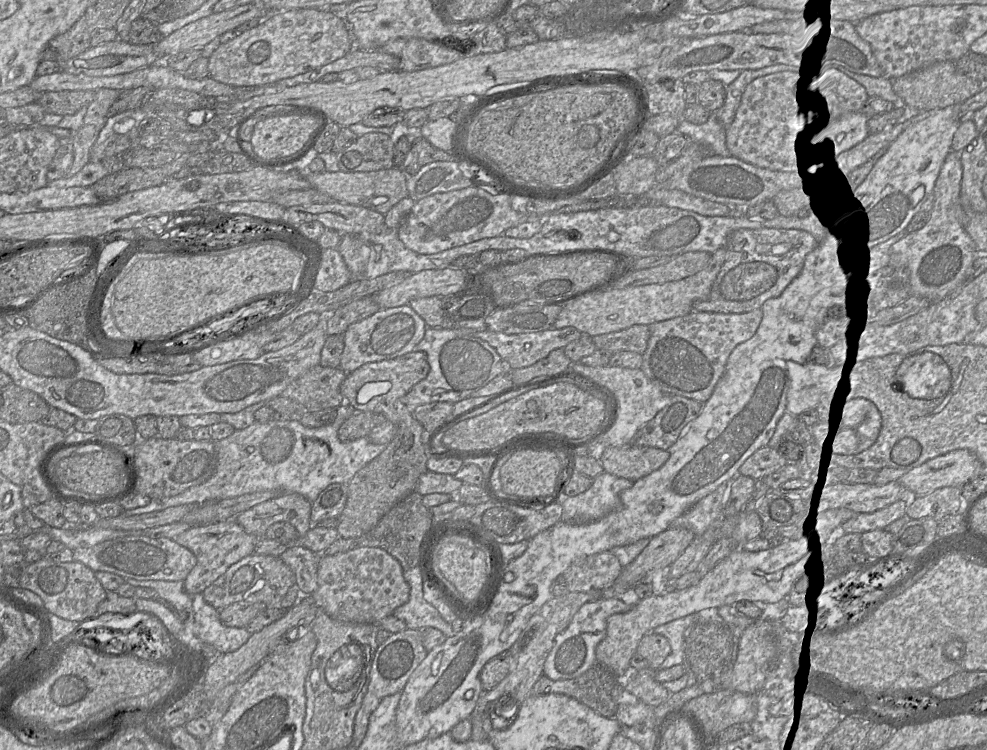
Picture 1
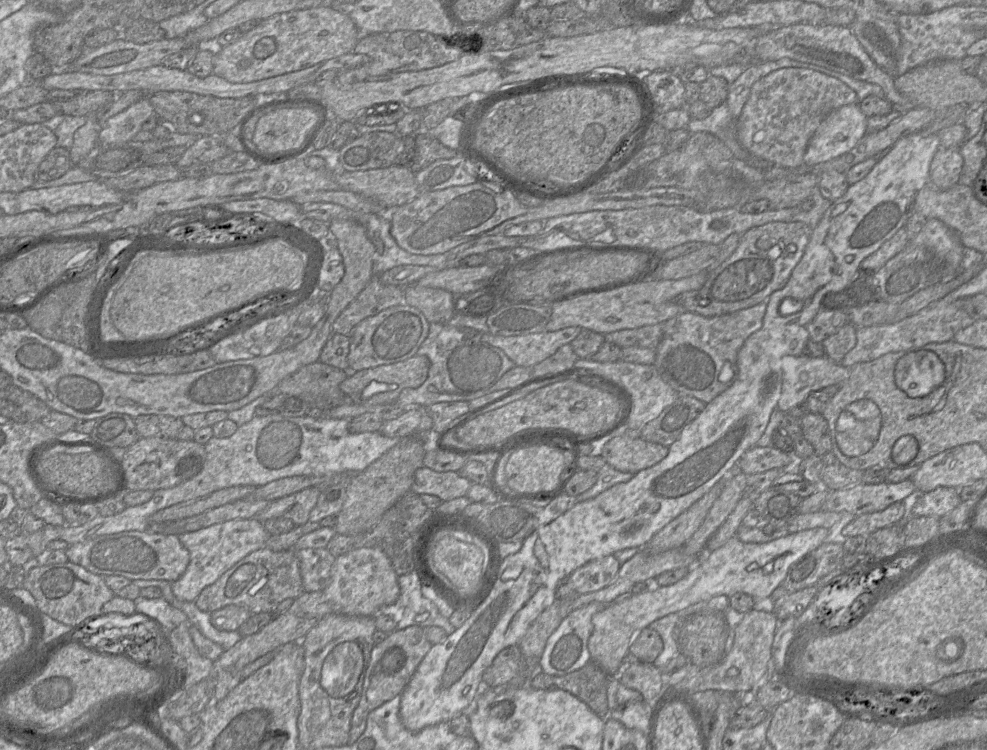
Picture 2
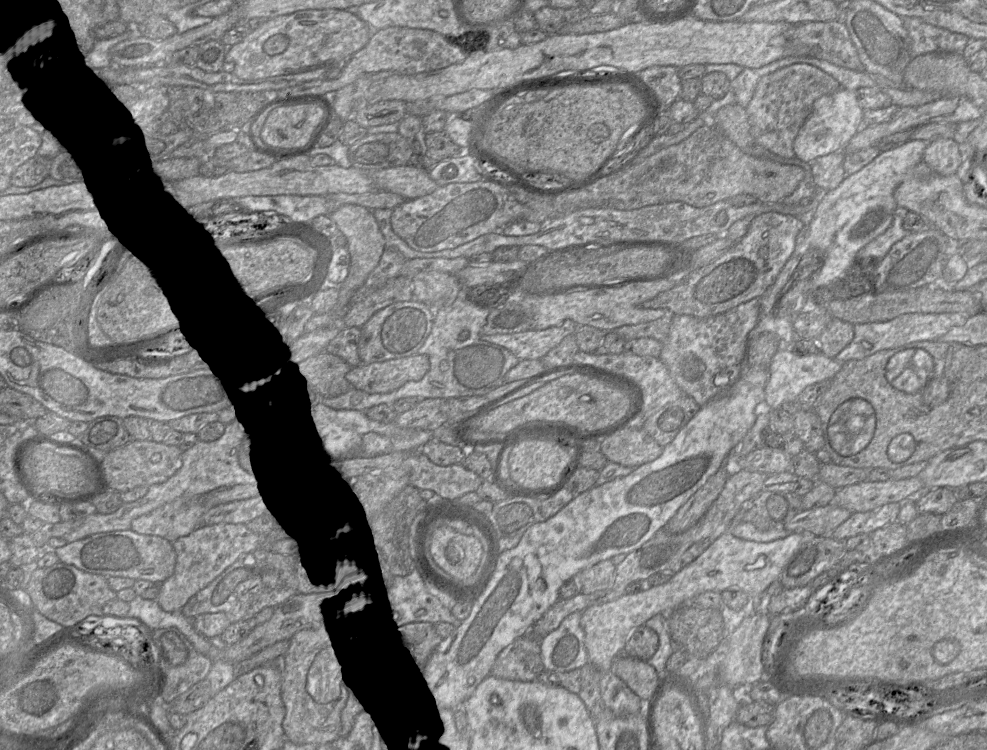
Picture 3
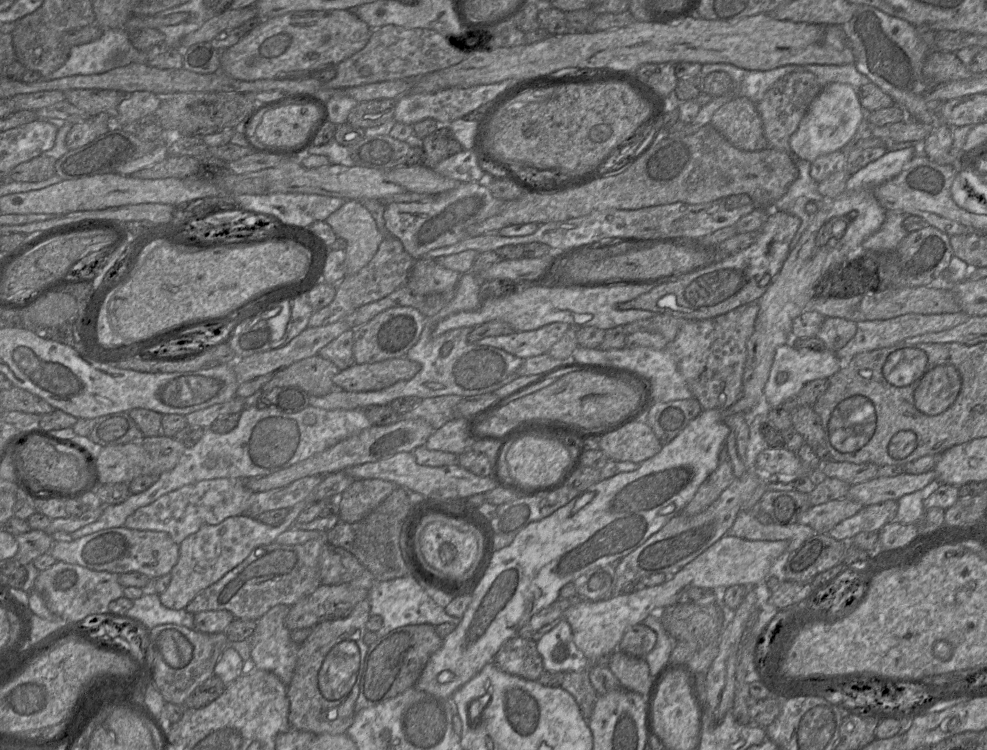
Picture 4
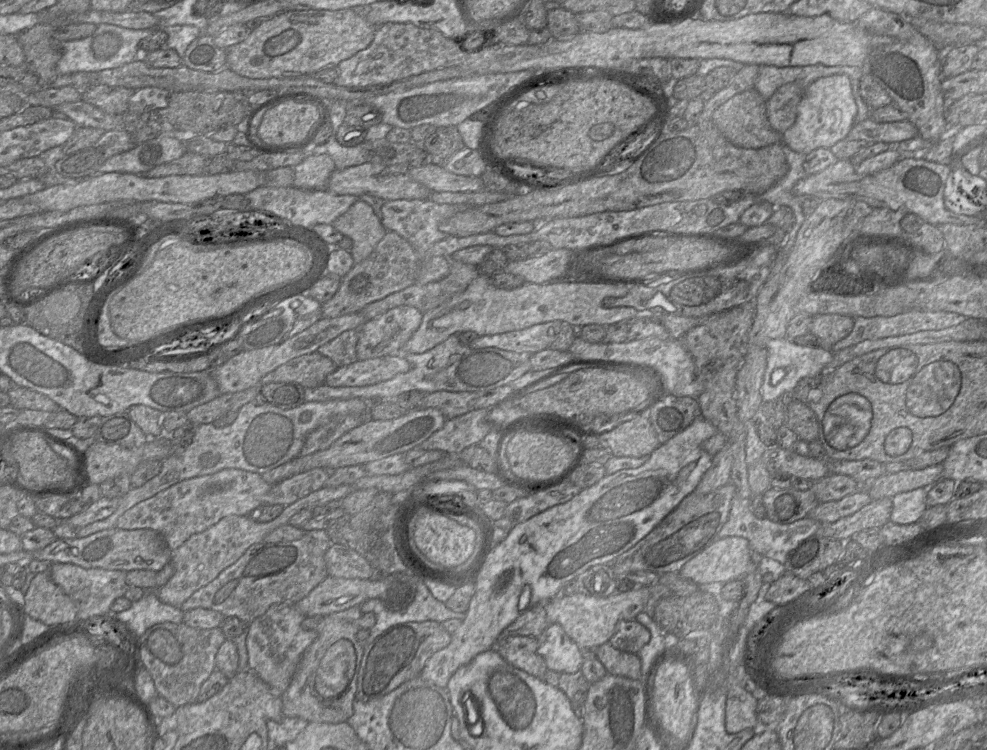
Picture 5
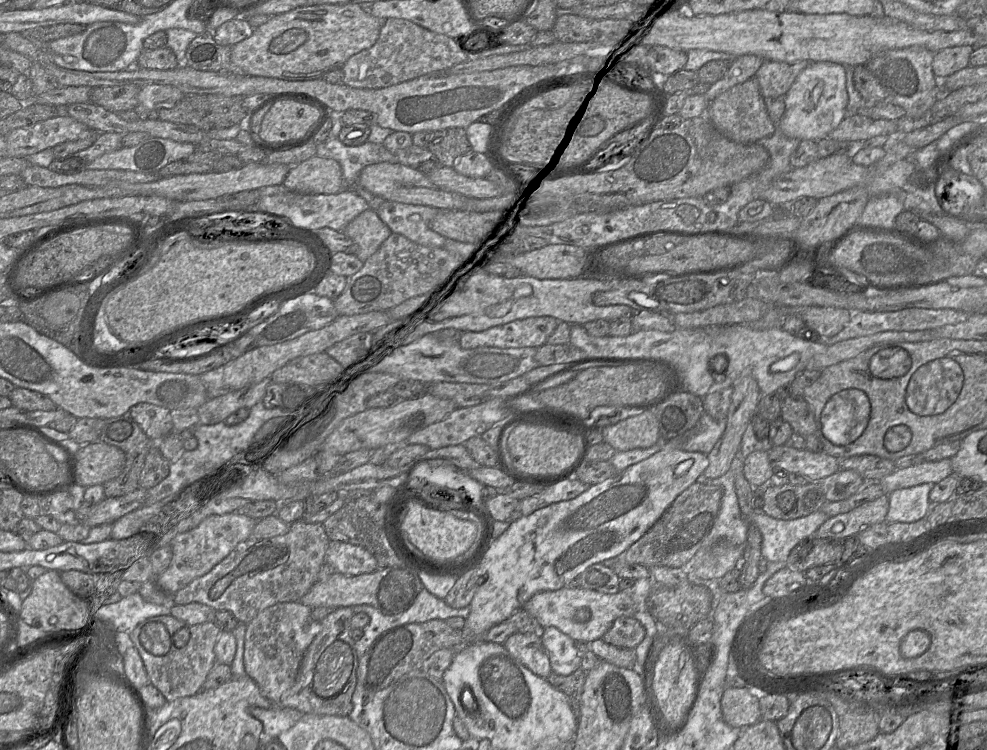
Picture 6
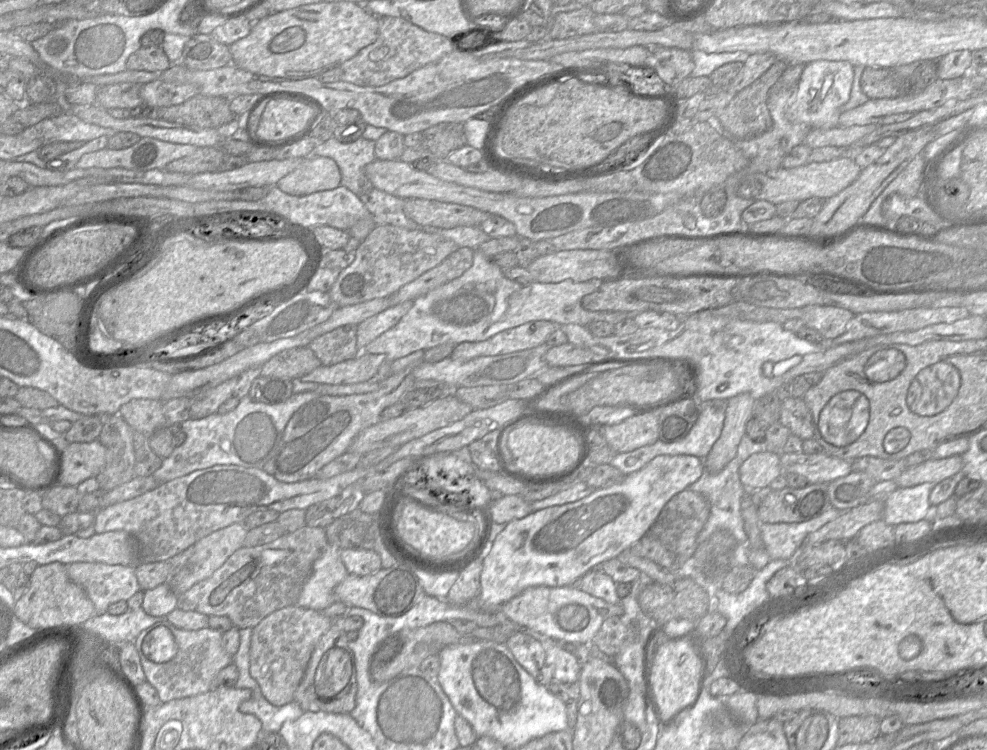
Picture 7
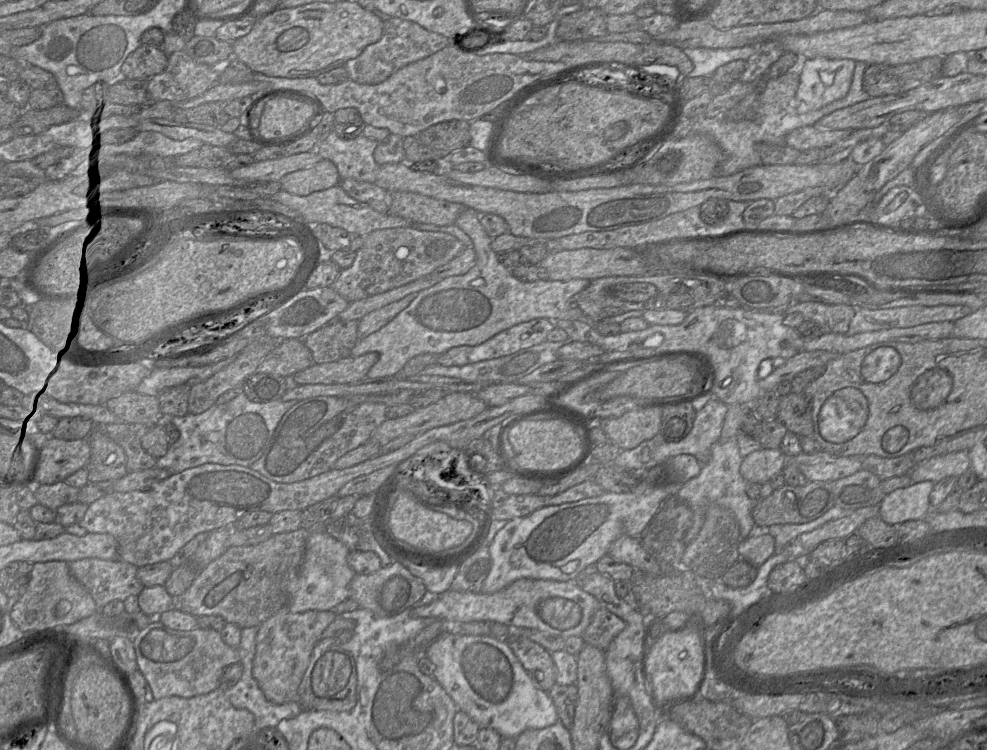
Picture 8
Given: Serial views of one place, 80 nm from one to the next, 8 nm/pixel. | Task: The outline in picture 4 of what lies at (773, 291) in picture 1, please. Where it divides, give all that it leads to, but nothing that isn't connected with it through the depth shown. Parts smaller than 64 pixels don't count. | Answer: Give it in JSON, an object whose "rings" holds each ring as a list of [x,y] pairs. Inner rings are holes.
{"rings":[[[777,209],[770,210],[759,237],[749,247],[724,255],[699,271],[653,286],[650,291],[630,301],[617,304],[617,308],[647,310],[683,320],[706,320],[758,301],[781,270],[800,224],[797,216]]]}

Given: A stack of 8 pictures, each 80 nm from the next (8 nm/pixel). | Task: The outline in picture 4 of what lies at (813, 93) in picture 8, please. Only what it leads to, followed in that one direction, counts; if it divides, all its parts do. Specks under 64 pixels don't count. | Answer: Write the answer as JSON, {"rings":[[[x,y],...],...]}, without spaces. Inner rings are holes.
{"rings":[[[830,83],[813,99],[808,110],[799,123],[797,130],[791,135],[789,144],[792,155],[796,158],[813,162],[817,157],[845,148],[856,136],[864,117],[856,88],[845,83]]]}

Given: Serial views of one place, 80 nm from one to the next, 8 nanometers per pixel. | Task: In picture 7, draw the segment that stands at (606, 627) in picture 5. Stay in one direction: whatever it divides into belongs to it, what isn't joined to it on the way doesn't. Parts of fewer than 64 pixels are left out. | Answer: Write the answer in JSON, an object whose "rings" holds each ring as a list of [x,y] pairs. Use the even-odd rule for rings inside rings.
{"rings":[[[569,585],[562,587],[531,586],[492,613],[501,614],[523,629],[531,629],[549,639],[568,643],[590,643],[604,620],[611,616],[622,616],[624,609],[621,603],[607,603],[601,598]]]}

